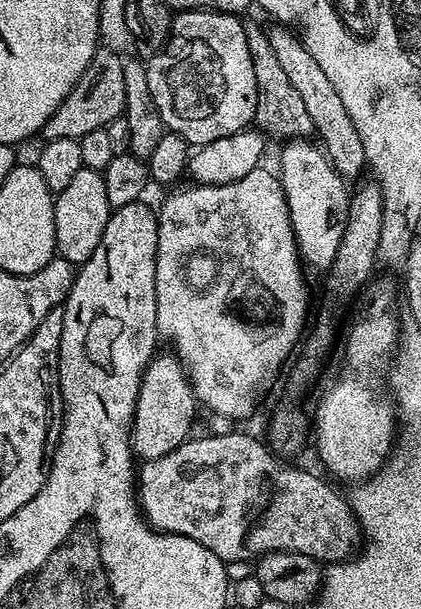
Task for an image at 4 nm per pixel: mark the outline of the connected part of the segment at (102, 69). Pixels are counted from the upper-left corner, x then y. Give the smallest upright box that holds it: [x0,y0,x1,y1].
[40,48,127,142]

